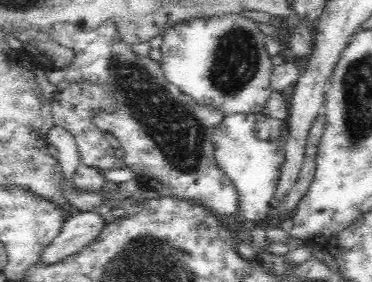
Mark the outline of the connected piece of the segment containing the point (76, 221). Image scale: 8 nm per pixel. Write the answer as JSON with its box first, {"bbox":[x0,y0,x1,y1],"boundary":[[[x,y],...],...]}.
{"bbox":[39,211,107,264],"boundary":[[[94,211],[73,214],[63,224],[61,234],[43,250],[39,261],[51,264],[81,250],[87,243],[95,240],[106,224],[107,220]]]}

